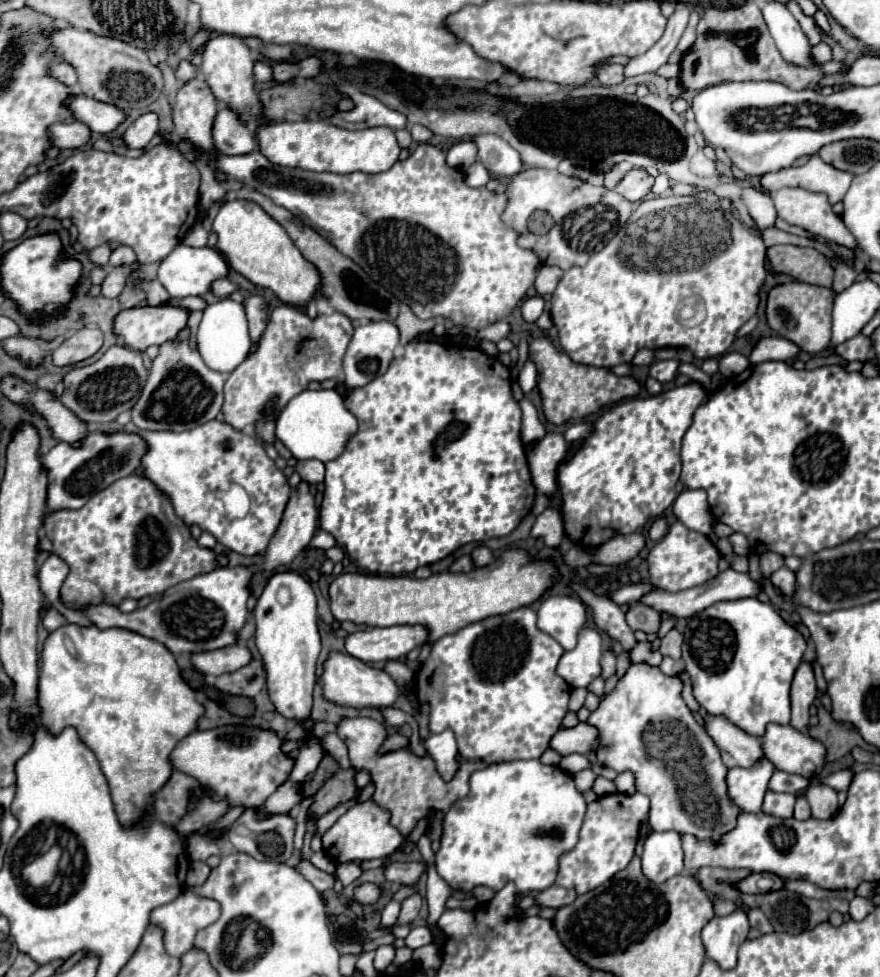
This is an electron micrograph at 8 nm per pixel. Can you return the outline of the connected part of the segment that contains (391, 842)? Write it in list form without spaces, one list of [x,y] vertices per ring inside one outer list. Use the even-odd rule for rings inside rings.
[[[373,799],[351,807],[345,815],[341,815],[335,825],[323,835],[323,851],[337,863],[343,861],[365,861],[365,859],[381,859],[395,853],[405,837],[389,823],[391,815],[383,807],[379,807]]]

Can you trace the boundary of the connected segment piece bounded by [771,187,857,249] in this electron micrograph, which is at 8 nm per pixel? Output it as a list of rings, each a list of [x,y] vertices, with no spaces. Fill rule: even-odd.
[[[783,187],[783,189],[779,189],[779,191],[773,191],[771,197],[773,197],[773,201],[775,201],[775,209],[777,209],[779,217],[781,217],[783,221],[787,221],[789,225],[803,227],[805,231],[809,231],[809,233],[815,235],[815,237],[835,241],[835,243],[845,245],[845,247],[849,247],[849,249],[857,249],[857,241],[853,239],[853,235],[849,233],[849,229],[845,227],[845,223],[841,221],[841,217],[837,217],[837,215],[833,213],[827,195],[823,195],[823,193],[811,193],[811,191],[805,191],[805,189],[801,189],[801,187]]]

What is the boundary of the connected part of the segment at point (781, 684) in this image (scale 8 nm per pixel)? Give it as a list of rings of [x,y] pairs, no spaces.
[[[757,597],[719,601],[703,609],[695,619],[689,619],[683,637],[683,663],[693,681],[693,697],[707,713],[725,715],[745,733],[757,737],[765,733],[767,723],[789,725],[789,687],[807,643],[803,635],[779,615],[773,603],[763,603]]]

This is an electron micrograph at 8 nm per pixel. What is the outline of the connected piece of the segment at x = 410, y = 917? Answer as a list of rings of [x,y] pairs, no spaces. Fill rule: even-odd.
[[[417,893],[411,895],[411,897],[407,897],[401,903],[401,913],[399,913],[397,925],[409,925],[411,921],[415,921],[415,917],[419,915],[419,909],[421,909],[421,897]]]

